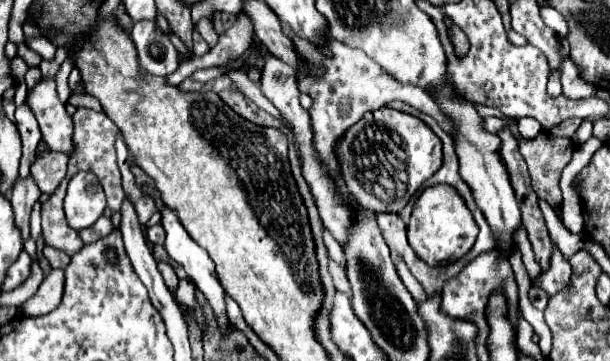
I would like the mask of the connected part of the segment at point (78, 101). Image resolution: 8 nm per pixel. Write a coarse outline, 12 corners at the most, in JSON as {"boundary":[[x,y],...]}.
{"boundary":[[70,95],[68,103],[74,107],[88,107],[102,111],[102,105],[92,95]]}

